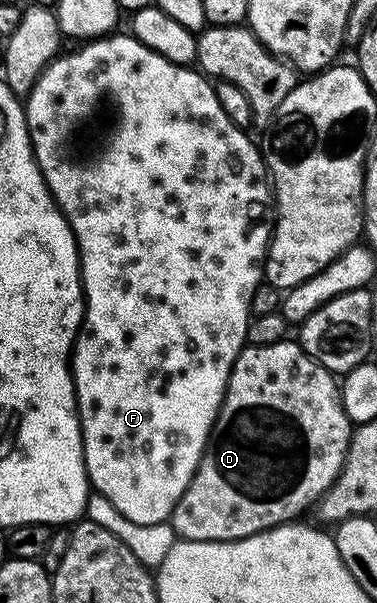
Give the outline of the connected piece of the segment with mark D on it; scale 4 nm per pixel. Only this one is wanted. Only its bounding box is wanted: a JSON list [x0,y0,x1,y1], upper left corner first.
[170,338,354,540]

